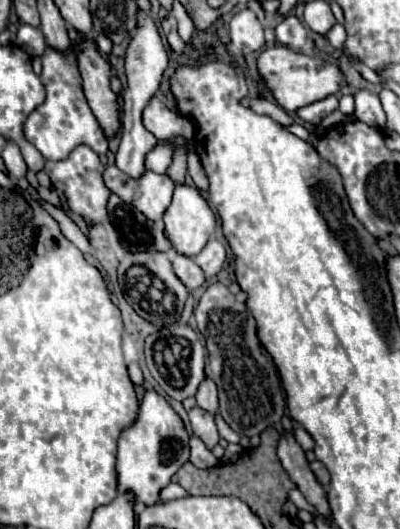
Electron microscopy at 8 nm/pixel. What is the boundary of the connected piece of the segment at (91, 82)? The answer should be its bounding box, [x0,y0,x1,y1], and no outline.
[69,27,119,137]

